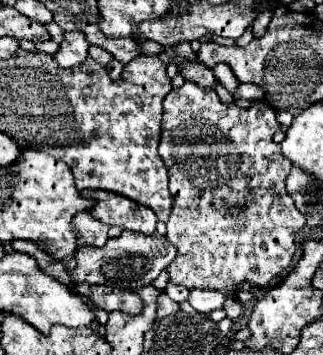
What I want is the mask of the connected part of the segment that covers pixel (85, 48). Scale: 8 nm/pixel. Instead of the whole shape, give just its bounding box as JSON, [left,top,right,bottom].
[53,31,89,69]

